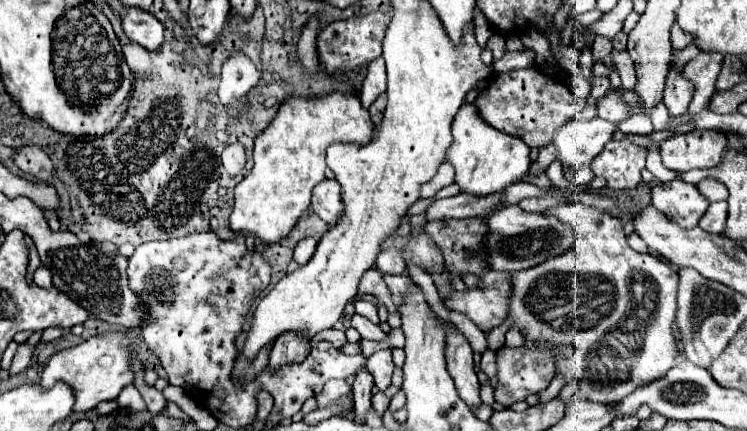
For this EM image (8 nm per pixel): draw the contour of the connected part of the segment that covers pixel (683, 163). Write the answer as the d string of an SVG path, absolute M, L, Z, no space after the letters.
M693 130L665 140L661 144L661 160L663 166L673 172L715 168L723 158L725 146L725 134L719 134L717 130Z

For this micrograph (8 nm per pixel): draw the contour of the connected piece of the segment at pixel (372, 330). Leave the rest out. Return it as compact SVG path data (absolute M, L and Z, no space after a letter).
M353 314L351 326L353 326L363 338L367 338L367 340L387 340L387 336L389 336L389 334L383 332L377 324L373 324L371 320L367 320L367 318L359 316L359 314Z

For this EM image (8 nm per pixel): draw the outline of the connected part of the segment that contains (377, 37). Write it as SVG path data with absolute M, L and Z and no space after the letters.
M369 12L365 16L353 16L347 20L335 20L329 26L325 26L317 34L317 50L319 60L327 74L337 72L353 72L361 66L367 66L369 62L377 60L381 56L381 42L385 36L385 30L391 22L391 14L385 12Z

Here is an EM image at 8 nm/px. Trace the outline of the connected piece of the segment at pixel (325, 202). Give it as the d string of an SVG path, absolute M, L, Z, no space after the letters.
M325 180L319 186L315 186L311 208L329 226L335 226L343 216L343 198L341 198L339 182L337 180Z

